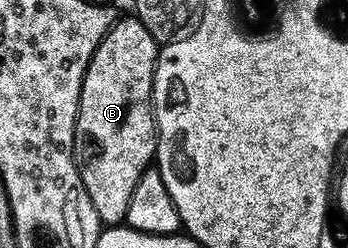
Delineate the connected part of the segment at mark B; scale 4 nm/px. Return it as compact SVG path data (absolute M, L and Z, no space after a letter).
M137 17L117 18L116 24L102 37L92 54L80 90L80 104L76 114L76 146L82 185L90 193L90 201L98 213L101 224L124 223L126 209L130 209L130 196L134 185L156 158L156 117L152 110L152 75L156 72L158 42Z

